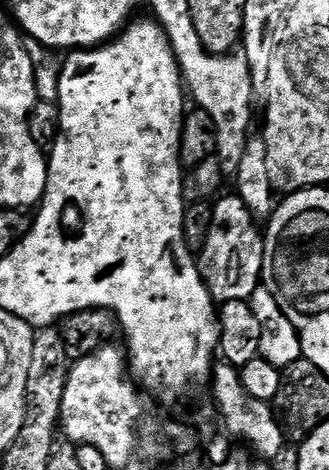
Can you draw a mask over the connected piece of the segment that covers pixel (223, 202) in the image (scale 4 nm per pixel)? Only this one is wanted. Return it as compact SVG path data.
M239 194L231 195L221 195L212 204L210 235L206 237L206 246L202 246L202 250L198 253L200 273L204 275L206 286L217 305L234 302L235 300L249 301L255 292L255 288L262 284L264 275L264 232L256 217L250 214L246 202L242 202Z

